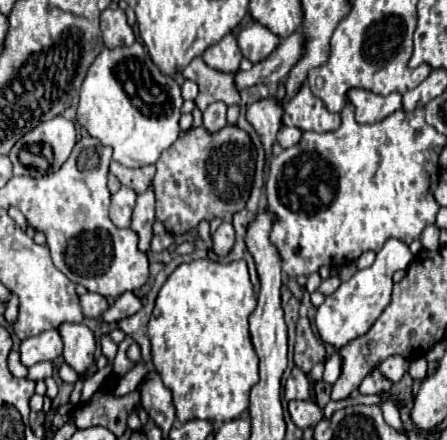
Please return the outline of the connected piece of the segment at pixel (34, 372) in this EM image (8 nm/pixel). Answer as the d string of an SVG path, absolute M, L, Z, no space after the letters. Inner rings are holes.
M41 361L41 363L35 363L35 365L29 367L25 379L29 379L29 381L47 379L47 377L51 377L51 371L53 371L53 365L49 361Z

